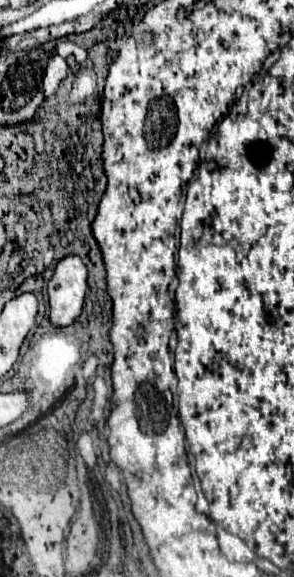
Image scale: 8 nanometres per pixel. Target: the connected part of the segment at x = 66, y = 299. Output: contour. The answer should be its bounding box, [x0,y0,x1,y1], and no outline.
[48,255,88,327]

